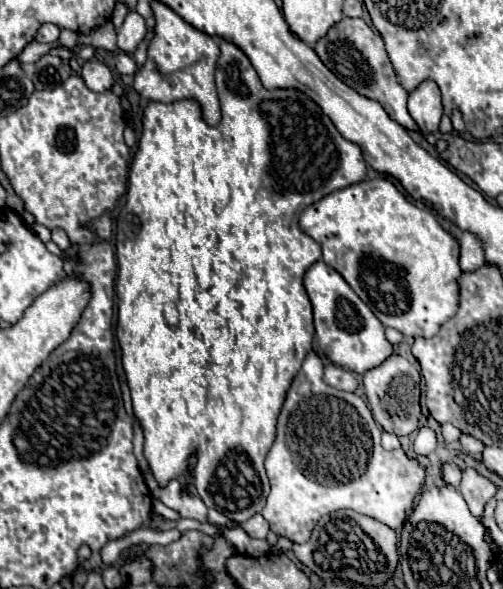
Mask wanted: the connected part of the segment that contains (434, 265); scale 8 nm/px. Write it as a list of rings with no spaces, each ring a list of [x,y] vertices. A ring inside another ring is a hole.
[[[371,179],[333,191],[307,207],[299,219],[299,227],[323,247],[323,261],[343,275],[385,327],[393,327],[411,337],[433,337],[457,313],[457,279],[461,275],[459,243],[437,223],[429,209],[419,209],[409,203],[391,181]]]

